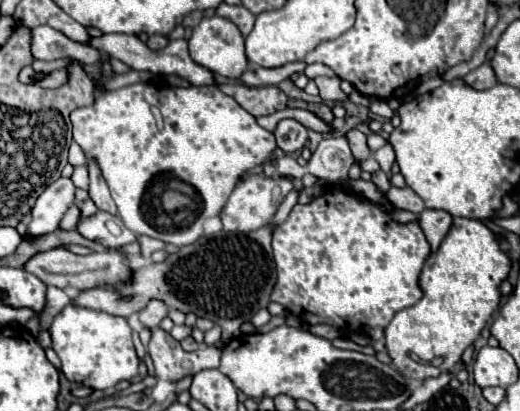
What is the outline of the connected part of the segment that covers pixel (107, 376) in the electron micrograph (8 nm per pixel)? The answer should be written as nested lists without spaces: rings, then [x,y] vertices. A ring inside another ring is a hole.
[[[69,303],[53,319],[49,331],[53,349],[61,359],[61,371],[69,381],[103,391],[115,387],[123,379],[133,379],[137,375],[139,359],[133,347],[131,327],[125,317],[83,309]]]

